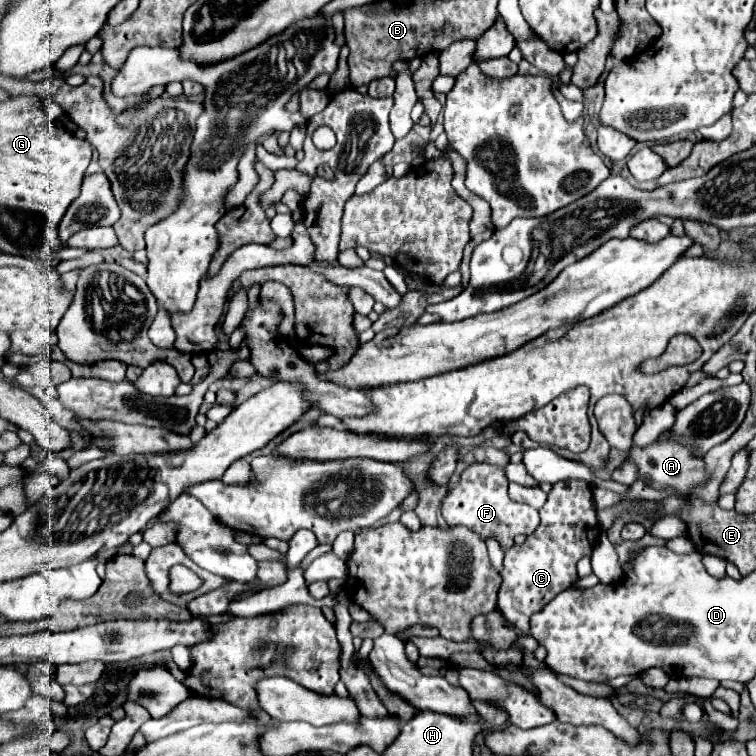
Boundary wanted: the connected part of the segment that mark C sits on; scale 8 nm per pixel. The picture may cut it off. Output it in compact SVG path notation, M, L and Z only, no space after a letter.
M563 480L553 484L539 514L541 524L537 530L525 544L515 544L505 552L501 570L503 584L499 590L499 608L513 626L523 630L523 634L529 634L529 618L577 580L577 562L583 554L591 554L599 536L593 492L583 480Z

